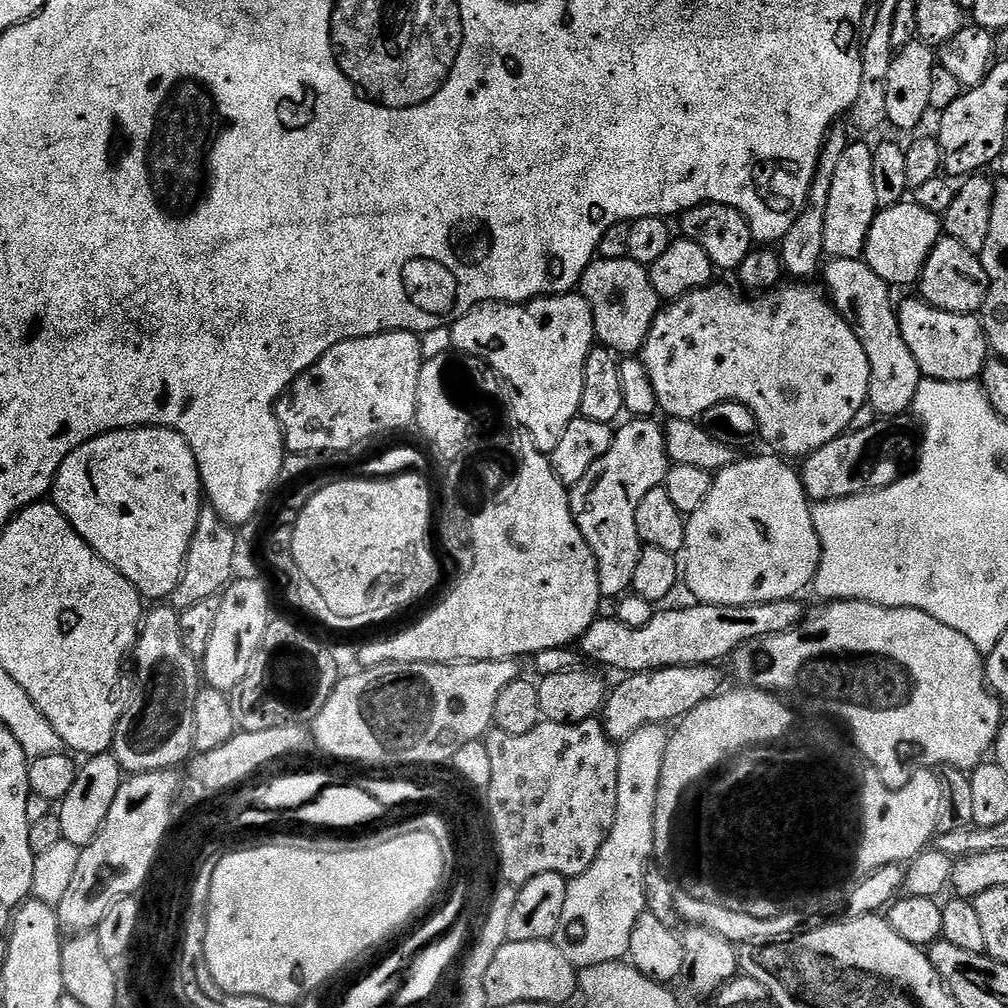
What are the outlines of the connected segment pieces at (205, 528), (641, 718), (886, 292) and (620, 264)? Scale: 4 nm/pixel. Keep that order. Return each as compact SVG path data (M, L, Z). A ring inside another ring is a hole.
M211 506L201 507L198 526L194 530L190 550L186 554L180 581L170 597L171 607L177 612L182 613L194 606L194 602L202 602L206 598L223 593L232 583L232 571L236 568L236 532L237 529L233 525L225 524Z
M696 665L694 667L660 668L658 671L631 673L612 692L607 695L602 710L602 723L607 736L614 742L622 742L634 730L646 724L668 724L681 719L691 713L702 702L717 695L722 688L722 674L717 665Z
M829 259L827 263L823 265L822 277L824 276L823 287L826 289L827 295L830 297L840 317L847 322L848 325L854 330L854 334L858 334L858 342L862 342L862 350L866 350L866 358L870 362L870 370L872 371L872 384L868 388L868 404L872 406L876 411L877 417L880 418L900 418L903 417L912 408L912 403L915 400L915 394L918 393L918 386L921 382L920 367L918 362L914 362L914 354L910 354L910 346L906 346L906 342L902 338L902 330L900 329L900 323L896 317L897 309L894 307L894 300L892 304L892 292L893 289L882 278L878 278L878 274L874 274L874 270L870 270L870 266L864 263L863 259L859 260L833 260Z
M595 259L582 274L579 295L590 306L596 340L620 358L632 358L643 349L652 324L660 313L660 295L648 277L648 268L633 260Z

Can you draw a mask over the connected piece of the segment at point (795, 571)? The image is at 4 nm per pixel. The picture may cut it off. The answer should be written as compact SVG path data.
M767 454L768 456L752 456L749 460L744 460L744 458L737 459L735 464L726 466L721 470L721 472L715 473L712 477L712 485L710 486L710 494L706 494L706 502L702 502L702 506L698 506L698 510L694 510L692 516L687 517L686 523L688 529L686 530L686 542L684 543L684 550L682 553L682 580L686 585L688 583L688 588L693 592L695 599L701 604L717 604L718 606L746 606L747 604L765 604L766 602L778 602L779 600L790 600L799 597L800 591L804 587L811 585L816 579L816 571L820 565L820 539L818 534L814 530L814 522L812 521L812 504L810 503L808 496L804 492L804 484L800 480L800 473L795 467L791 468L791 463L785 462L779 455Z

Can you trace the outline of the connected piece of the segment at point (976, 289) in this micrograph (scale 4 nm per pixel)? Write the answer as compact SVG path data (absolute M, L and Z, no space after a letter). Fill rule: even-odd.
M945 235L934 246L930 258L926 258L926 266L918 281L919 288L919 299L925 300L930 306L959 316L970 316L979 313L984 307L988 275L977 253L966 250L962 242Z

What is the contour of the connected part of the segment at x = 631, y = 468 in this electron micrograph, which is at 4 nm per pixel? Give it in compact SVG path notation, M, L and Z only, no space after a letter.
M632 418L627 422L629 424L621 423L615 429L616 440L610 446L610 450L606 450L606 454L602 454L602 458L598 458L598 462L594 462L590 470L586 470L586 478L582 478L582 482L578 482L570 489L572 517L596 559L600 595L617 598L631 589L634 569L638 566L638 558L642 551L638 538L638 522L634 522L638 502L642 502L642 498L646 498L650 490L663 485L670 467L663 427L659 423L656 425L657 421L652 418Z

